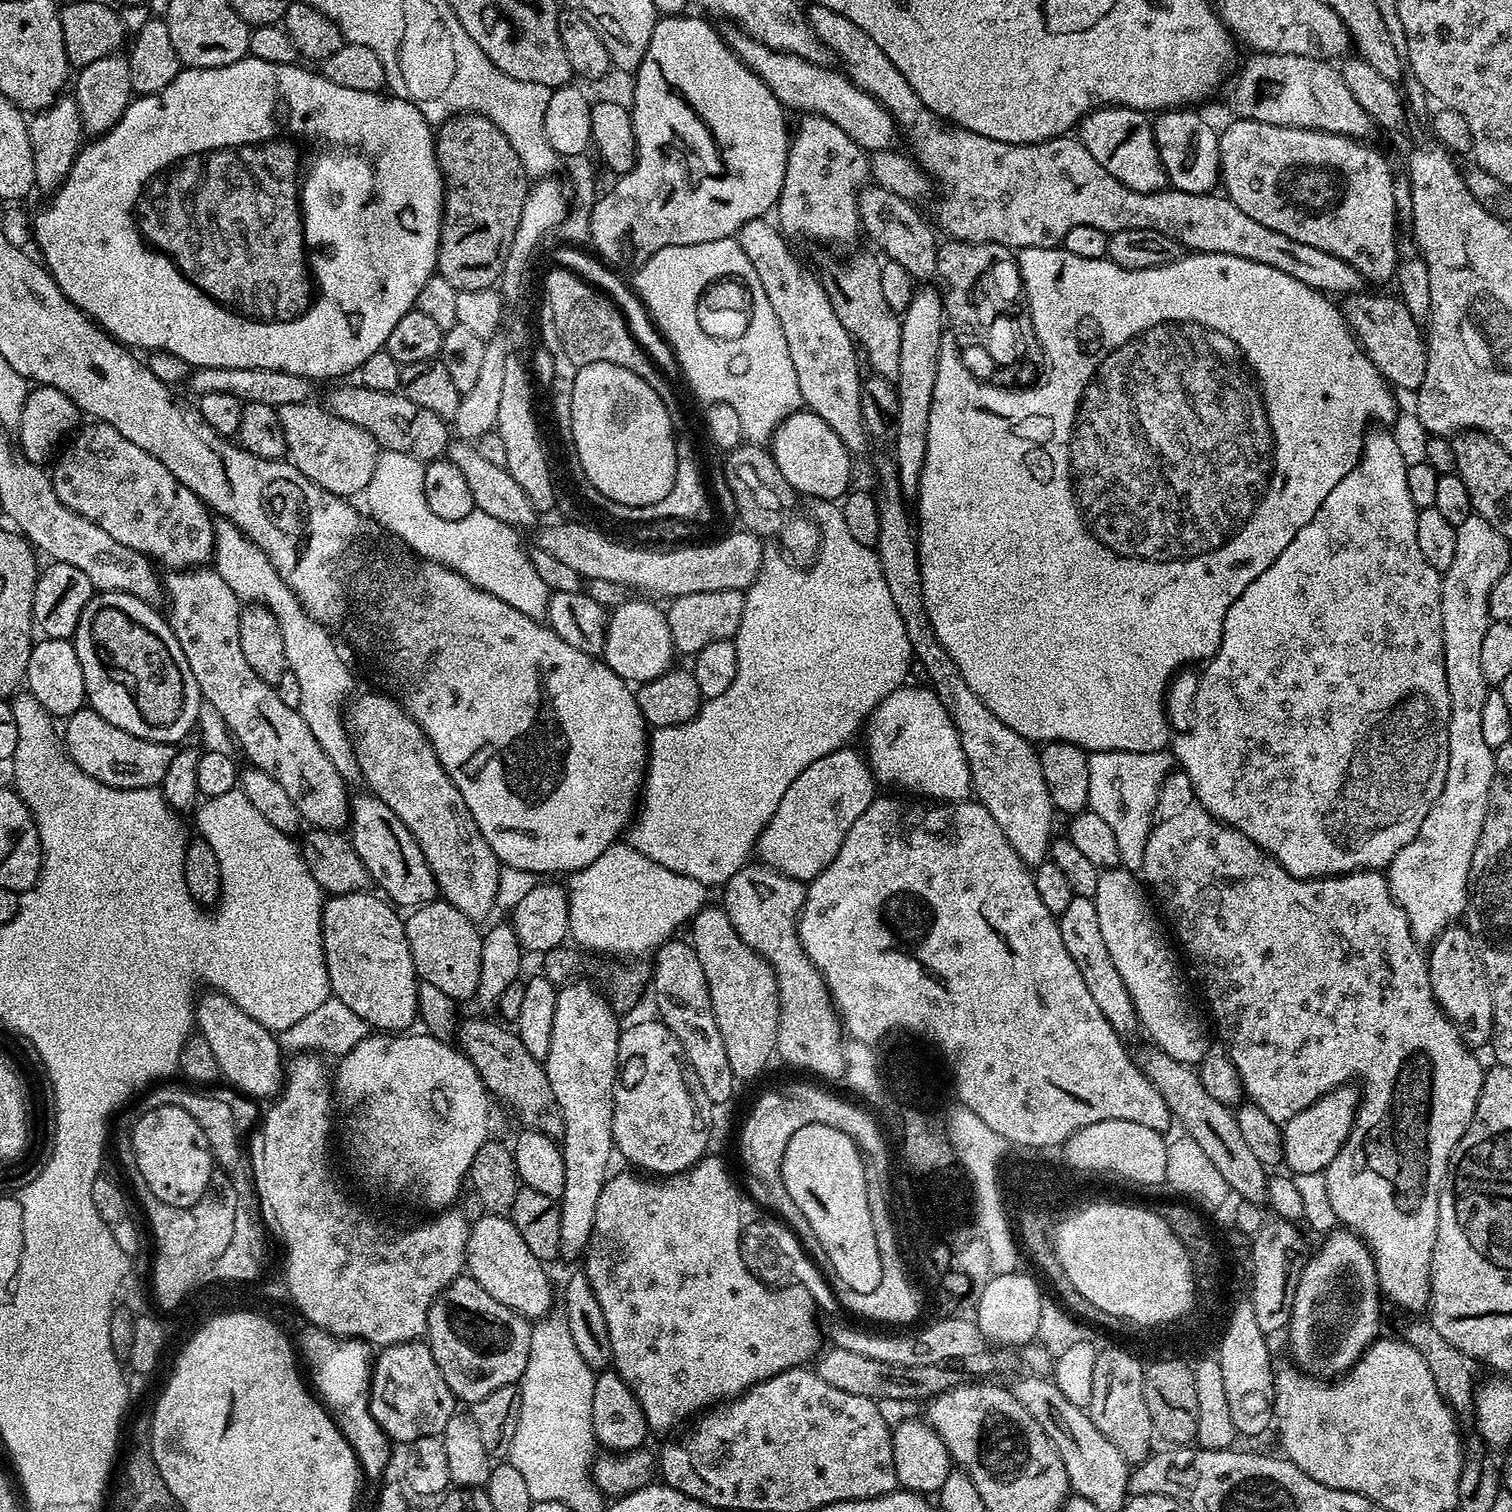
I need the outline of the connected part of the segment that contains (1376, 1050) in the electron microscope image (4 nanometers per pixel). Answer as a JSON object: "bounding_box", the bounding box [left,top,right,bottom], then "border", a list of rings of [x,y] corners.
{"bounding_box":[1142,770,1486,1314],"border":[[[1179,770],[1173,771],[1164,781],[1164,787],[1160,790],[1160,801],[1156,804],[1155,819],[1145,843],[1142,880],[1150,889],[1155,903],[1164,907],[1163,915],[1166,920],[1168,915],[1167,923],[1170,928],[1172,923],[1172,928],[1180,939],[1179,947],[1182,952],[1184,947],[1193,970],[1200,975],[1200,984],[1204,987],[1204,996],[1208,999],[1208,1008],[1212,1011],[1213,1022],[1216,1023],[1216,1032],[1224,1043],[1223,1051],[1232,1059],[1242,1078],[1245,1097],[1256,1104],[1258,1110],[1264,1111],[1275,1124],[1283,1125],[1285,1120],[1306,1110],[1306,1106],[1332,1091],[1334,1086],[1349,1082],[1359,1082],[1362,1085],[1360,1106],[1356,1110],[1356,1120],[1350,1134],[1342,1150],[1338,1150],[1334,1162],[1330,1162],[1324,1172],[1326,1191],[1337,1221],[1345,1229],[1361,1237],[1372,1251],[1372,1257],[1376,1259],[1381,1293],[1387,1299],[1389,1296],[1398,1307],[1412,1312],[1408,1314],[1423,1313],[1420,1311],[1429,1307],[1432,1298],[1432,1259],[1438,1234],[1440,1191],[1444,1189],[1444,1180],[1448,1177],[1448,1163],[1452,1152],[1474,1118],[1486,1068],[1480,1065],[1479,1058],[1472,1053],[1475,1051],[1465,1044],[1460,1031],[1452,1025],[1452,1021],[1434,998],[1425,949],[1412,937],[1402,906],[1398,906],[1398,902],[1390,894],[1387,875],[1380,870],[1365,870],[1348,872],[1345,876],[1321,876],[1319,880],[1294,878],[1286,870],[1282,870],[1282,866],[1273,856],[1267,856],[1254,842],[1250,842],[1246,834],[1211,816],[1193,794],[1186,774]]]}

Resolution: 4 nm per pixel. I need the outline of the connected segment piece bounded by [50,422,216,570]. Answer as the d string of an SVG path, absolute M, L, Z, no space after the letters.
M86 424L71 437L72 445L64 453L59 453L60 461L58 456L51 465L53 468L50 468L53 488L61 502L70 511L77 512L82 518L102 527L123 546L132 547L153 561L161 560L165 569L187 570L207 565L216 550L213 513L189 488L182 486L182 482L178 482L178 478L174 478L174 474L170 474L170 470L166 470L166 466L158 462L158 458L146 454L142 446L134 446L130 438L122 438L122 434L118 434L112 424Z

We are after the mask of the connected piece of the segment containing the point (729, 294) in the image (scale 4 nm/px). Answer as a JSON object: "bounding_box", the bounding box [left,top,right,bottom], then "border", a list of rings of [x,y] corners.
{"bounding_box":[652,238,802,441],"border":[[[729,238],[698,244],[675,243],[666,246],[663,255],[672,256],[672,272],[676,277],[672,281],[661,282],[652,320],[662,331],[668,332],[669,342],[676,344],[676,360],[689,386],[704,402],[721,400],[726,402],[726,406],[731,406],[742,421],[745,441],[771,441],[776,427],[790,414],[801,411],[802,401],[782,327],[766,298],[757,271],[743,252],[740,240]]]}

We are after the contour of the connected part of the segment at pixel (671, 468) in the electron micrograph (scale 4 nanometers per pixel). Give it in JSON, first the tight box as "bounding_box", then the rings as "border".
{"bounding_box":[570,362,677,506],"border":[[[590,362],[579,365],[574,378],[574,398],[570,398],[570,422],[572,423],[570,443],[576,447],[576,460],[580,463],[581,470],[584,471],[585,477],[583,479],[586,483],[594,486],[596,493],[606,494],[608,500],[625,503],[626,506],[648,506],[666,498],[666,494],[670,494],[670,490],[674,486],[674,478],[676,477],[675,444],[677,433],[673,429],[671,416],[672,413],[666,410],[662,398],[651,388],[650,382],[644,382],[638,374],[634,374],[634,370],[626,370],[626,366],[614,366],[614,362]]]}

